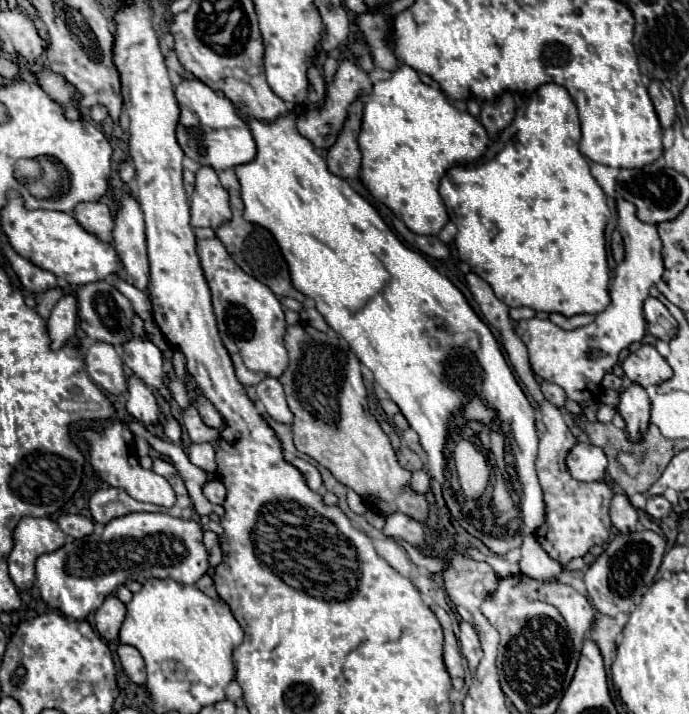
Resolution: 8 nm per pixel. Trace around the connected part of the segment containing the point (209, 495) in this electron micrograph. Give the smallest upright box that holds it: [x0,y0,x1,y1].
[203,478,227,504]

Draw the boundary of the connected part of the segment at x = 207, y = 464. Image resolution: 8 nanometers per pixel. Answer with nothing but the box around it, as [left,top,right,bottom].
[187,442,215,472]

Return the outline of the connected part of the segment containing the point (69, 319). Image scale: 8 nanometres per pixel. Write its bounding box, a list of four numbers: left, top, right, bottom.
[47,294,77,350]

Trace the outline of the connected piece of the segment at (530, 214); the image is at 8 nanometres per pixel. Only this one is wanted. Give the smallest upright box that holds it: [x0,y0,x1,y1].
[439,82,611,316]

